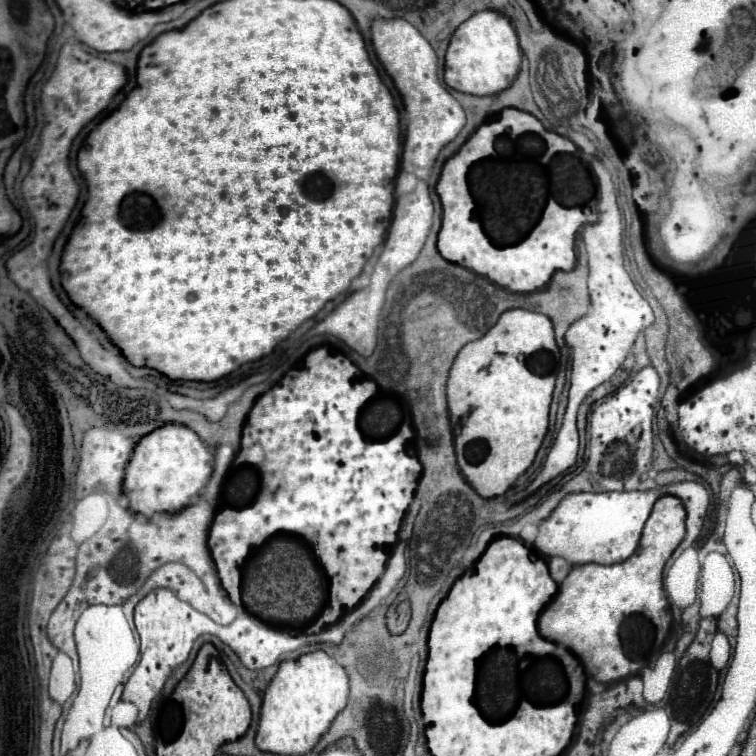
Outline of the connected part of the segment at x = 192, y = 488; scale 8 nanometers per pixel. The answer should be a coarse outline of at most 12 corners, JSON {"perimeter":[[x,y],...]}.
{"perimeter":[[190,427],[136,443],[122,491],[130,511],[184,509],[214,455]]}

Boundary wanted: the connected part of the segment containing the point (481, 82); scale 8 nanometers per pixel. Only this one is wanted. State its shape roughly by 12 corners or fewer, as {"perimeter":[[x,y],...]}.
{"perimeter":[[478,11],[452,33],[444,81],[496,95],[516,79],[512,23]]}

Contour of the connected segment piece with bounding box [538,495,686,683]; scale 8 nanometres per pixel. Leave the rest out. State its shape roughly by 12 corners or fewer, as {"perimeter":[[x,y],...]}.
{"perimeter":[[662,495],[644,545],[576,565],[538,619],[600,683],[638,675],[672,623],[662,571],[686,509]]}

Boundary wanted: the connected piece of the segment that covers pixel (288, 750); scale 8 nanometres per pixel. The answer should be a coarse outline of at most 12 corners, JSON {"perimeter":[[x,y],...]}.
{"perimeter":[[324,651],[282,661],[262,697],[260,751],[304,755],[348,703]]}

